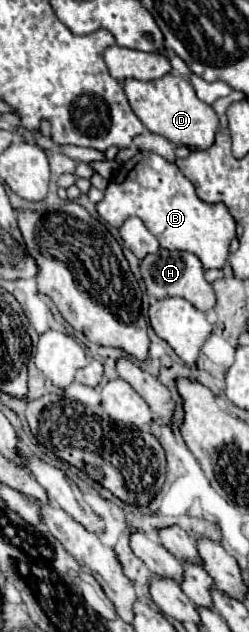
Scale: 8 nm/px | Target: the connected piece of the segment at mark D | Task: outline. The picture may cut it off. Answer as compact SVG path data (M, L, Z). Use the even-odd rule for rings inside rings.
M165 74L159 80L141 82L141 80L125 80L127 100L137 114L137 118L153 132L167 138L173 144L183 144L189 148L209 148L219 130L219 120L213 108L201 102L187 80L175 78L173 74Z

